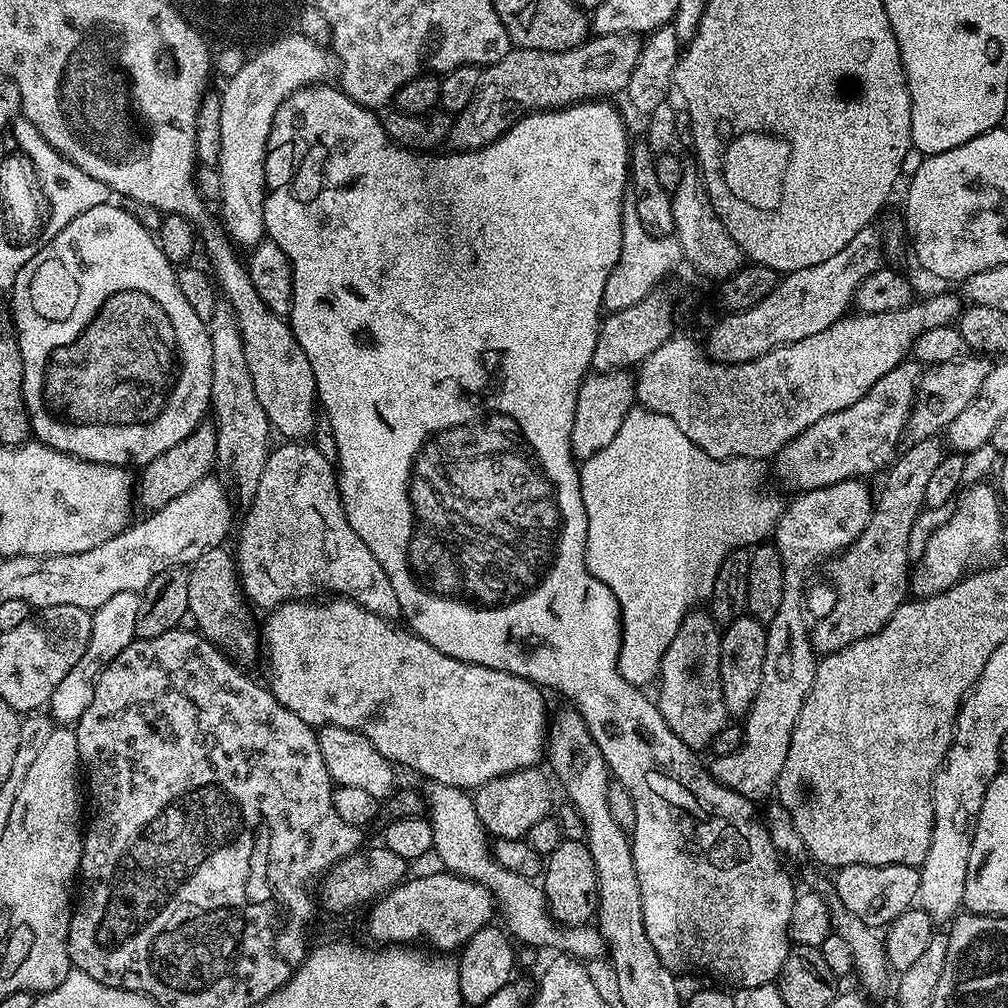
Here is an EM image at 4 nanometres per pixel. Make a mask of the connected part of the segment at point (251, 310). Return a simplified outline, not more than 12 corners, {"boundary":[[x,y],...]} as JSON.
{"boundary":[[223,227],[202,232],[254,394],[292,442],[318,415],[310,358],[262,302]]}

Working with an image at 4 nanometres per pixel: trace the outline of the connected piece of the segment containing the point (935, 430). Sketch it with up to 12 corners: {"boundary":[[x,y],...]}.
{"boundary":[[993,361],[931,365],[908,417],[909,441],[939,437],[978,398]]}

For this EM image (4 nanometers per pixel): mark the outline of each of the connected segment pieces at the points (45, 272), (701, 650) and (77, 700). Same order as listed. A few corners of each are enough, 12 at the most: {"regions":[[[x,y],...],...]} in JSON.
{"regions":[[[78,214],[10,290],[39,443],[143,466],[212,337],[157,237]],[[692,610],[660,663],[658,707],[687,748],[730,720],[721,625]],[[114,594],[92,612],[90,642],[46,703],[75,725],[96,679],[137,639],[140,596]]]}

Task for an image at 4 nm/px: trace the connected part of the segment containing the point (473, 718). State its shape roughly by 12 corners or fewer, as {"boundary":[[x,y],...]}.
{"boundary":[[347,598],[262,624],[272,697],[465,790],[545,759],[537,685]]}

